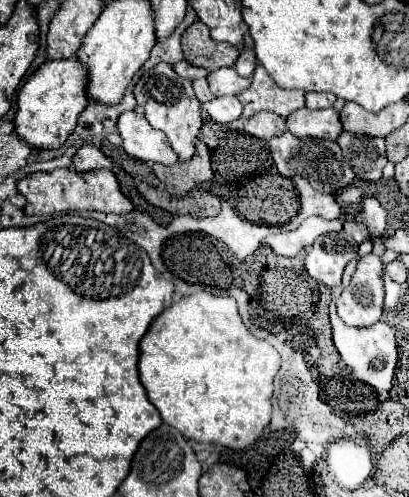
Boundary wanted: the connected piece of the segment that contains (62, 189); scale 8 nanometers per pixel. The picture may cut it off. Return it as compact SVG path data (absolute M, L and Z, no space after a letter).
M58 168L52 172L36 172L18 182L20 194L28 200L24 214L54 214L54 212L82 212L82 210L98 210L110 214L126 214L132 212L130 200L120 192L118 180L112 170L94 170L94 172L74 172L68 168Z

